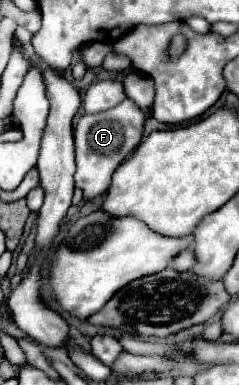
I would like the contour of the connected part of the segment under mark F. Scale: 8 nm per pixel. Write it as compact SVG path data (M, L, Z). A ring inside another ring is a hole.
M126 98L122 104L108 112L100 114L84 114L74 130L74 150L76 150L76 186L82 190L84 200L94 200L102 196L110 188L110 180L114 170L126 160L128 154L136 150L142 140L144 130L144 114L142 110Z

